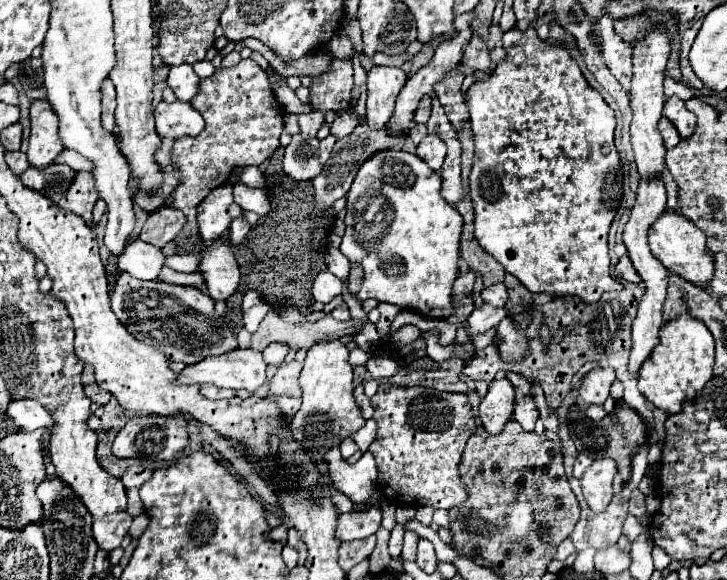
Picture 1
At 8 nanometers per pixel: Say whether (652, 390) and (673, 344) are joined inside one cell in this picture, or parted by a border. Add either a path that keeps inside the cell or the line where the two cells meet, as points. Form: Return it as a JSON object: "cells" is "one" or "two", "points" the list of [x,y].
{"cells":"one","points":[[667,381]]}

